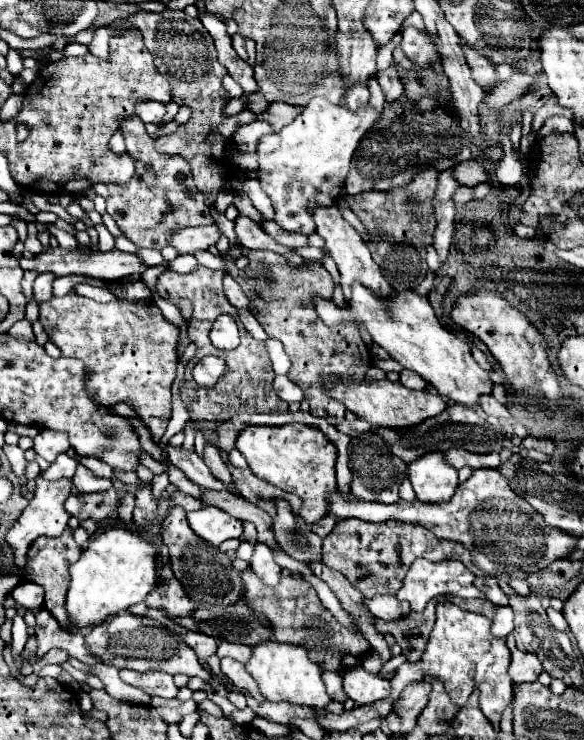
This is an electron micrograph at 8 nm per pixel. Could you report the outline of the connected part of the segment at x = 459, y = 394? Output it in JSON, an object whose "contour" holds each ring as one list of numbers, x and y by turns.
{"contour":[[354,283,348,309,338,309,334,301,324,301,322,297,314,297,314,305,318,317,326,325,346,323,368,329,372,341,378,343,392,359,396,359,404,369,418,373,422,379,426,379,426,383,430,383,442,397,448,397,452,403,478,407,480,395,490,395,494,389,494,381,490,379,488,371,476,365,468,343,442,327,428,301,428,295,394,293,394,297,390,299,380,299,370,289]]}

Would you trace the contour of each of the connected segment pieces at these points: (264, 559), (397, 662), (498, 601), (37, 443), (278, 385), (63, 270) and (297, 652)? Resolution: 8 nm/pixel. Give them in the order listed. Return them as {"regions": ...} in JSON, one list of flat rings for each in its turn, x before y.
{"regions":[[[258,543,254,547,254,555,252,555,252,571,270,587,276,587,280,583,280,567,276,565,276,561,272,559,272,551,268,545]],[[403,654,394,656,392,657,392,659,390,659,390,661,387,661,382,666,378,675,380,675,383,678,386,678,391,672,394,672,400,665,402,665,406,661,407,661,407,658]],[[480,581,476,583,484,593,486,593,486,597,494,603,494,605,508,605,508,597,506,597,506,593,498,587,498,585,480,585]],[[42,429,34,437,34,451,40,457,44,457,48,463,52,463,60,453,66,453,68,449,70,449,68,435,60,433,60,431,46,431,46,429]],[[276,376,272,387,276,391,276,395,287,403,301,402,304,399,304,392,294,383,290,383,287,376]],[[62,247,58,249,46,249,40,255,34,255,34,259,20,259,20,267,24,271,36,271,36,273,54,273,56,277,64,275,84,275,94,279,122,279,128,275,142,275,148,267,132,253,122,253,118,249,108,253,94,253,94,251,66,251]],[[278,641,260,643,258,647,252,649,252,657,246,669,258,681,260,691,268,701,276,701,276,703,288,701,292,705,308,705,318,709,324,709,330,703,330,697,322,681,322,671,316,663,308,659,308,651,304,647,278,643]]]}

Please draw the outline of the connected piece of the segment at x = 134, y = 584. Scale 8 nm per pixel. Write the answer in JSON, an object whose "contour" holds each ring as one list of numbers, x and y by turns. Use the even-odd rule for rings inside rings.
{"contour":[[112,527,90,541,82,557,70,565,70,589,66,609,74,619,74,627,94,627,108,615,126,611,130,605,140,603,156,587,158,581,158,545,152,543,140,529]]}

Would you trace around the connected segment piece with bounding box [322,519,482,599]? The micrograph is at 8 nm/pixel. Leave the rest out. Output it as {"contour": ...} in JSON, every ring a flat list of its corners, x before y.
{"contour":[[344,519,336,523,334,531,322,541,322,561,340,571,366,599,374,595,396,595,402,585,404,573,414,559,424,557,430,561,458,559,476,575,482,575,470,561,470,551,454,541,436,539,428,529,414,523,386,521,386,523,366,523,360,519]]}

